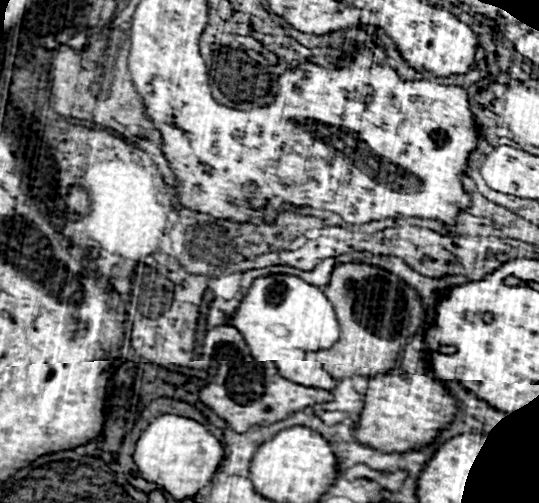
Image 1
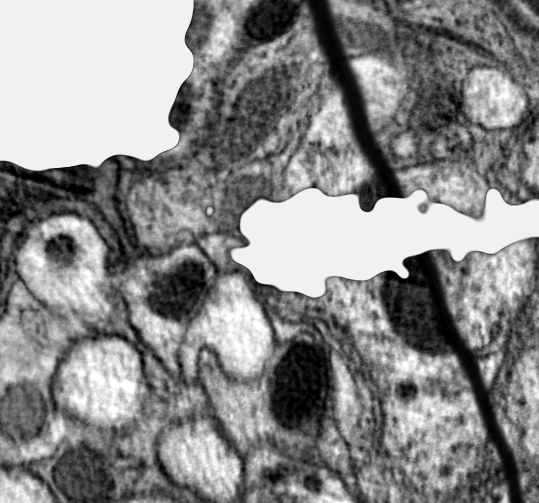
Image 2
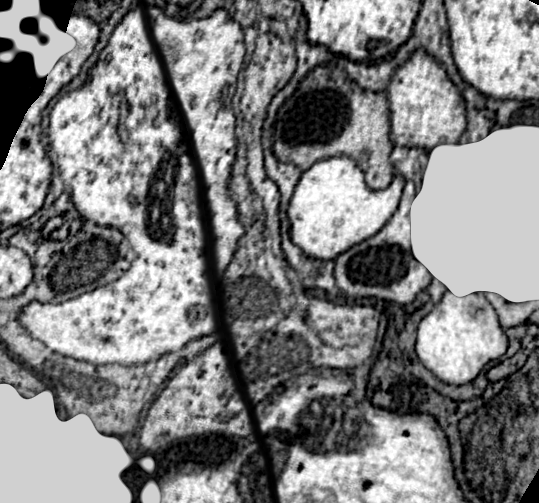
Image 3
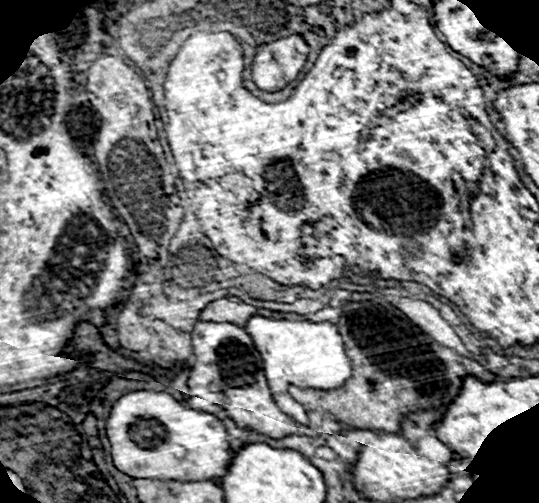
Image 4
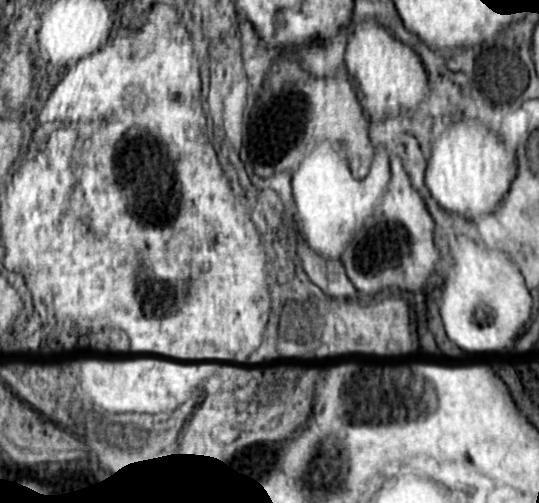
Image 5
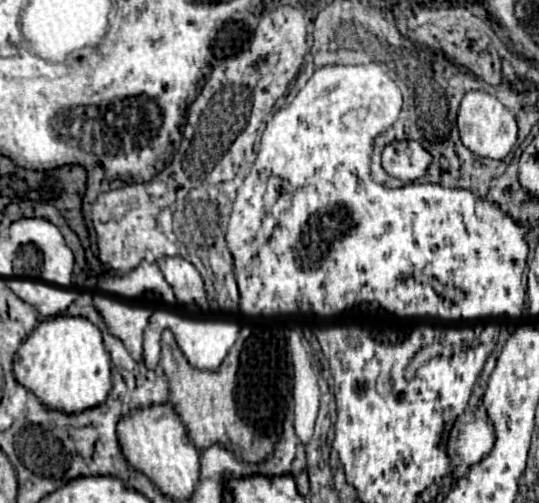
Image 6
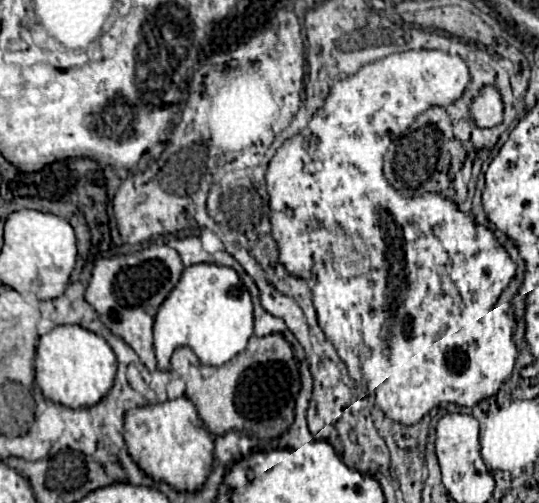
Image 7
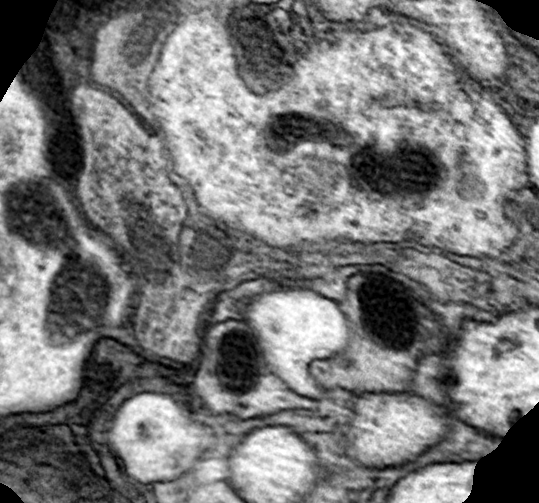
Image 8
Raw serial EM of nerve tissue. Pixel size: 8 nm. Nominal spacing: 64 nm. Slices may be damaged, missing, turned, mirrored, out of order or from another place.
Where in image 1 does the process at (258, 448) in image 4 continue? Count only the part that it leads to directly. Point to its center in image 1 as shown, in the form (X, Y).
(296, 468)

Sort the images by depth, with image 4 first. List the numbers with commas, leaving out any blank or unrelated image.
4, 6, 2, 5, 8, 3, 7, 1

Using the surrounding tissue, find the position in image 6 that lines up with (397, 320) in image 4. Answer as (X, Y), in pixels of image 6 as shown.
(288, 378)

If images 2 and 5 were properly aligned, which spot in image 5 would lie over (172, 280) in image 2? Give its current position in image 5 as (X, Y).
(383, 255)

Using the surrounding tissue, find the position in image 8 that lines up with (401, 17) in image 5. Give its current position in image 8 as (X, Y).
(443, 465)

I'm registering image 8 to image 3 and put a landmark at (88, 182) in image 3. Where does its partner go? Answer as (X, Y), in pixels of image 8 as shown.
(345, 65)

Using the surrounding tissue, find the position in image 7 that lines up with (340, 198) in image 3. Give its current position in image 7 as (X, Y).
(210, 328)

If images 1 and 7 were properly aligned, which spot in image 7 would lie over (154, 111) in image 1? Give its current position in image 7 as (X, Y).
(344, 103)

